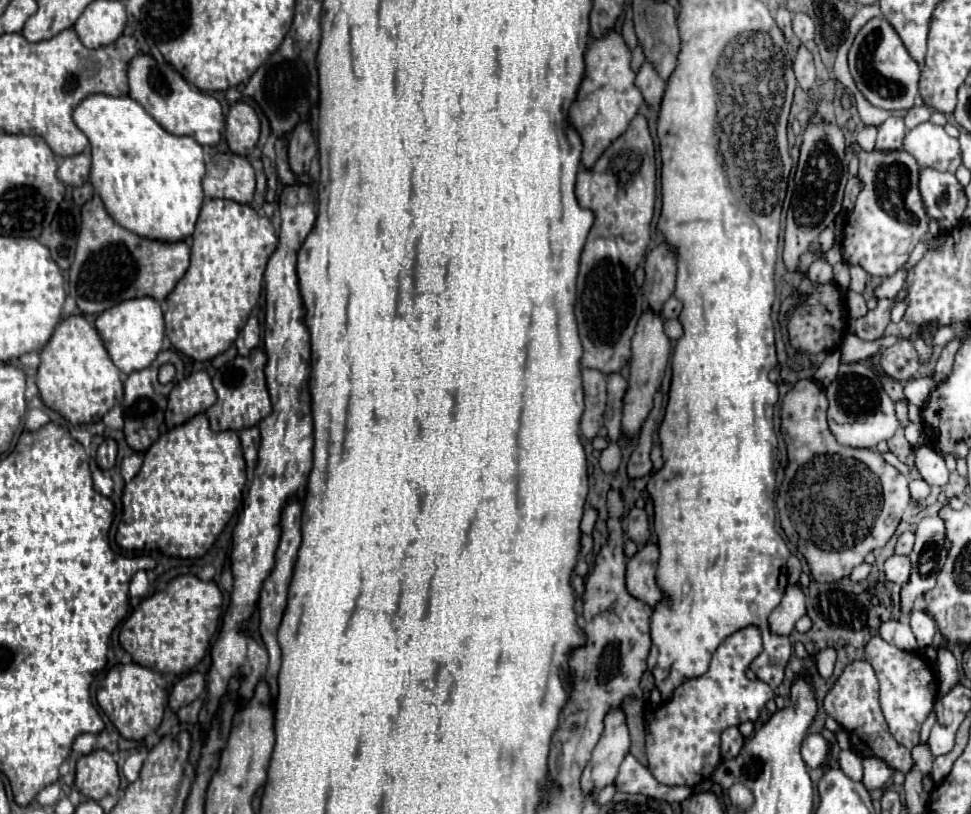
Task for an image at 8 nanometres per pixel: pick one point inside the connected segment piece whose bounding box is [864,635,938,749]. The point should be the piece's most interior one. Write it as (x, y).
(908, 686)

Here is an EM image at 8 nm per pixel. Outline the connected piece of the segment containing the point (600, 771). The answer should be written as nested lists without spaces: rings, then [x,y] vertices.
[[[622,707],[610,709],[604,717],[604,733],[592,751],[592,757],[582,773],[582,791],[592,793],[610,785],[622,759],[630,751],[630,735]]]

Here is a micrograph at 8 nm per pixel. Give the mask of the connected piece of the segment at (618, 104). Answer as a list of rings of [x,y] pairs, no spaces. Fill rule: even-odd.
[[[614,29],[608,31],[602,39],[596,39],[588,45],[586,77],[580,85],[578,99],[570,109],[570,123],[576,127],[576,131],[584,141],[584,151],[582,151],[584,167],[592,167],[596,159],[602,155],[602,151],[628,129],[630,121],[644,103],[644,97],[634,83],[636,73],[632,71],[630,61],[632,61],[632,51],[624,43],[622,35]]]

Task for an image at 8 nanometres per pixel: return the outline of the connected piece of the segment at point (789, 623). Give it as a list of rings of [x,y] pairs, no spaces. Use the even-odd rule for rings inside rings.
[[[788,585],[780,605],[770,615],[770,629],[778,635],[790,635],[794,623],[806,613],[806,595],[798,585]]]

